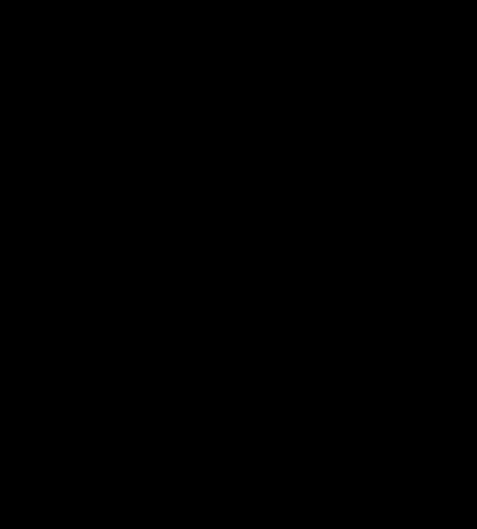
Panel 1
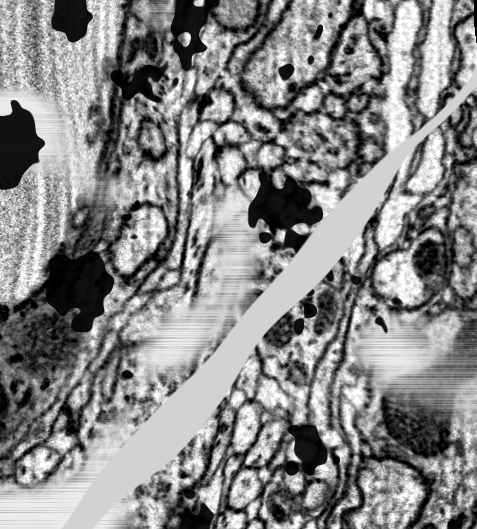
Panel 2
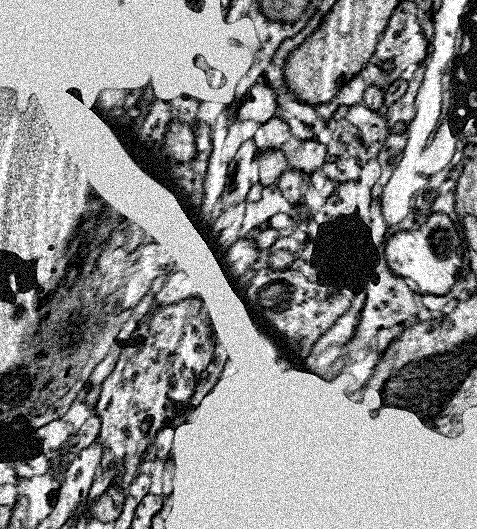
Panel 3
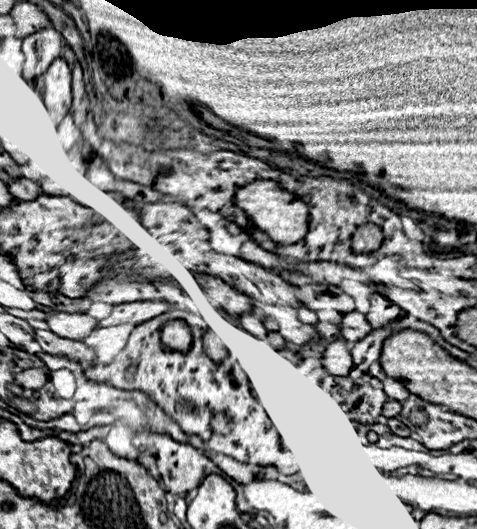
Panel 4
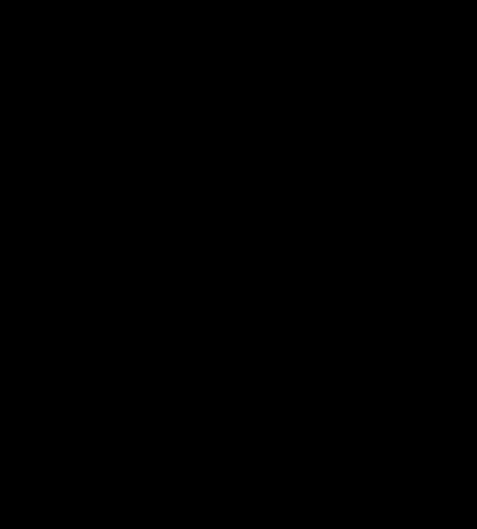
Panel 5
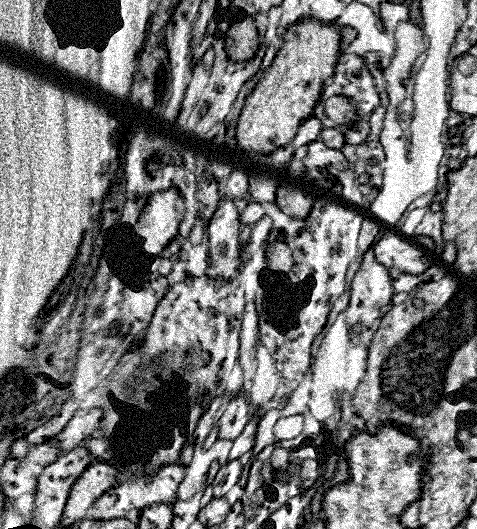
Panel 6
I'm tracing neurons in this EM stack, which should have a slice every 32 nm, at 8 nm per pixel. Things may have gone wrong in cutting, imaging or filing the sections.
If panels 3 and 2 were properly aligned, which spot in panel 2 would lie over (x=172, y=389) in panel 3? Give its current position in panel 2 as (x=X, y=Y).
(x=185, y=459)

